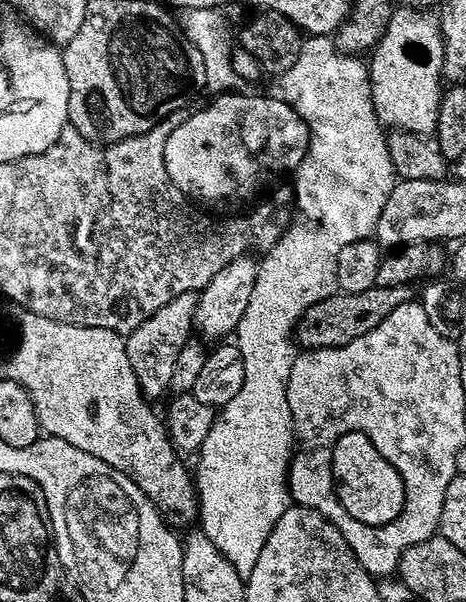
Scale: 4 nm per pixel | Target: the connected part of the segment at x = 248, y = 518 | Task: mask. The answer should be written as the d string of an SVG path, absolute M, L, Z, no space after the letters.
M314 34L303 39L301 51L298 52L298 60L294 60L294 64L290 64L290 68L286 68L286 72L279 75L278 78L281 90L279 90L279 93L284 101L290 103L294 108L294 112L298 112L300 119L308 125L308 151L294 171L294 177L296 177L294 217L288 223L288 229L284 231L284 235L270 249L263 251L262 257L259 259L254 289L251 291L249 302L247 302L246 312L243 313L234 331L234 345L240 350L242 368L244 369L242 388L234 396L234 400L230 400L230 404L219 407L213 420L213 427L210 428L209 436L206 437L205 443L198 451L196 459L200 459L196 462L196 470L194 466L194 481L198 491L199 529L210 540L210 544L214 544L214 548L218 548L218 552L222 552L222 556L226 556L226 560L234 566L234 572L238 572L241 576L254 572L254 564L258 564L258 556L262 553L262 546L266 544L266 536L270 536L274 524L278 524L278 516L282 516L282 512L286 512L290 505L288 467L294 458L294 431L286 388L288 387L287 380L290 376L290 368L294 364L298 353L297 347L294 345L296 325L300 317L306 312L306 308L318 304L318 300L326 300L331 294L337 293L338 252L342 252L342 248L346 248L350 244L363 242L375 235L378 216L382 216L382 208L386 208L386 200L390 200L390 192L395 188L398 181L396 170L392 167L392 161L388 155L385 127L381 126L378 116L374 112L372 79L368 77L368 67L369 63L363 57L355 54L345 54L329 35Z

